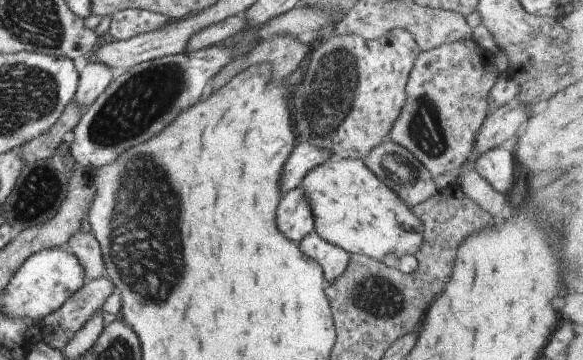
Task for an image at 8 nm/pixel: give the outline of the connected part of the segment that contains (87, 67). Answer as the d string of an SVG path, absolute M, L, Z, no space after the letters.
M80 61L78 73L79 80L73 104L84 113L108 87L115 73L107 65L86 61Z

